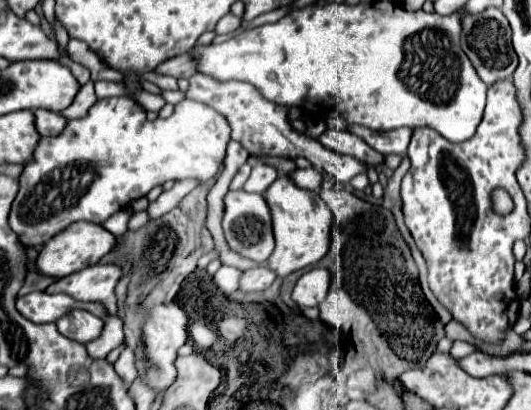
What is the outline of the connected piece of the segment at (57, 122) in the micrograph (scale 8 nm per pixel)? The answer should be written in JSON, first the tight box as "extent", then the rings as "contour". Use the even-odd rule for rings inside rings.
{"extent":[35,110,67,136],"contour":[[[35,110],[35,126],[41,136],[57,136],[67,126],[67,118],[51,110]]]}

